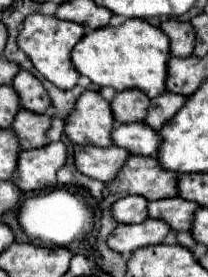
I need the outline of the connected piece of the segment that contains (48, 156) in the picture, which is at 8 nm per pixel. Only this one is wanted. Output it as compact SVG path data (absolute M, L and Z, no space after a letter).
M62 141L48 143L42 149L26 149L18 159L16 183L22 191L44 191L56 187L56 171L66 165L66 145Z

